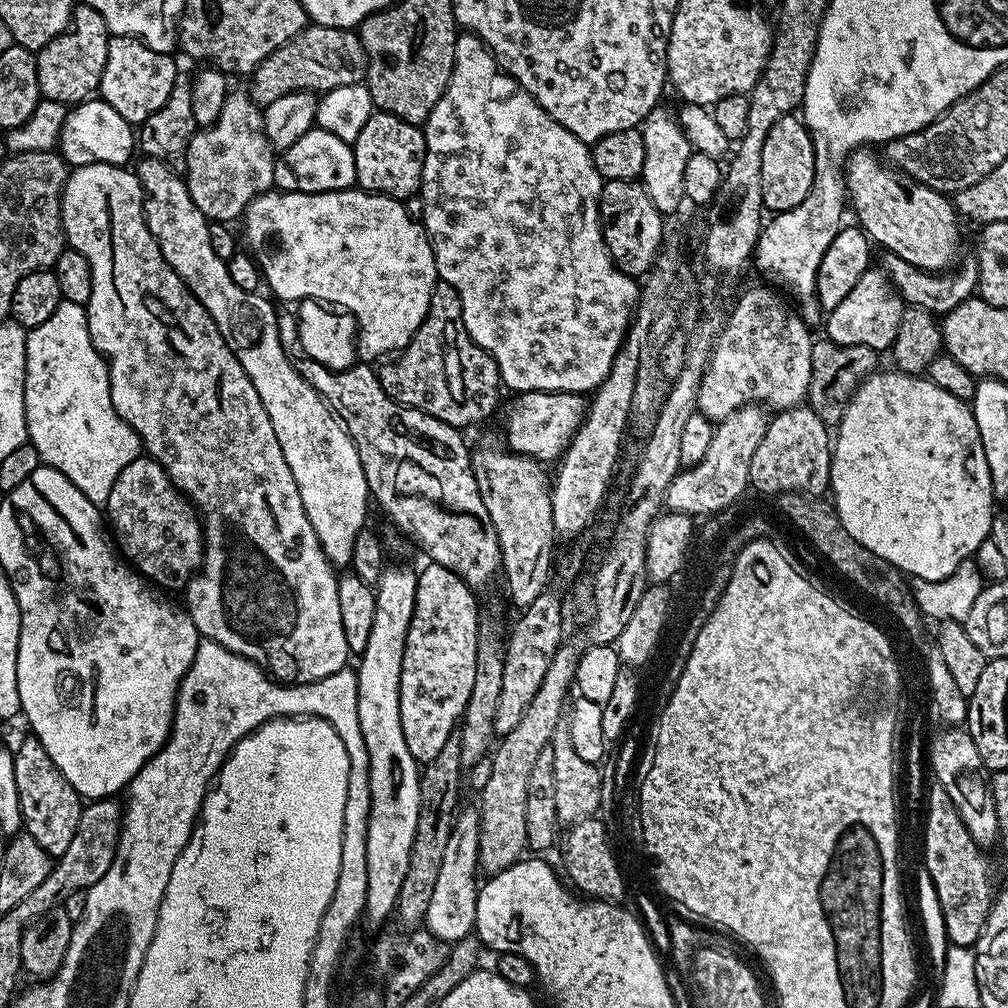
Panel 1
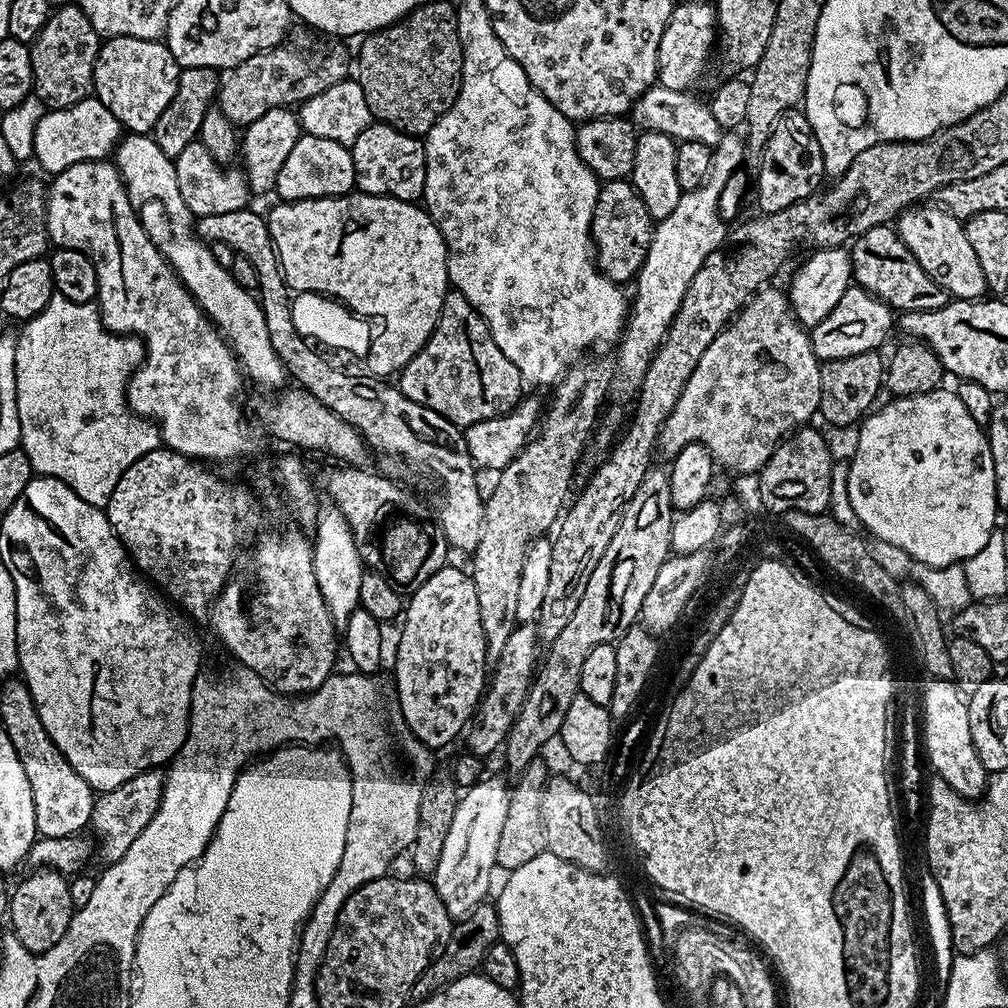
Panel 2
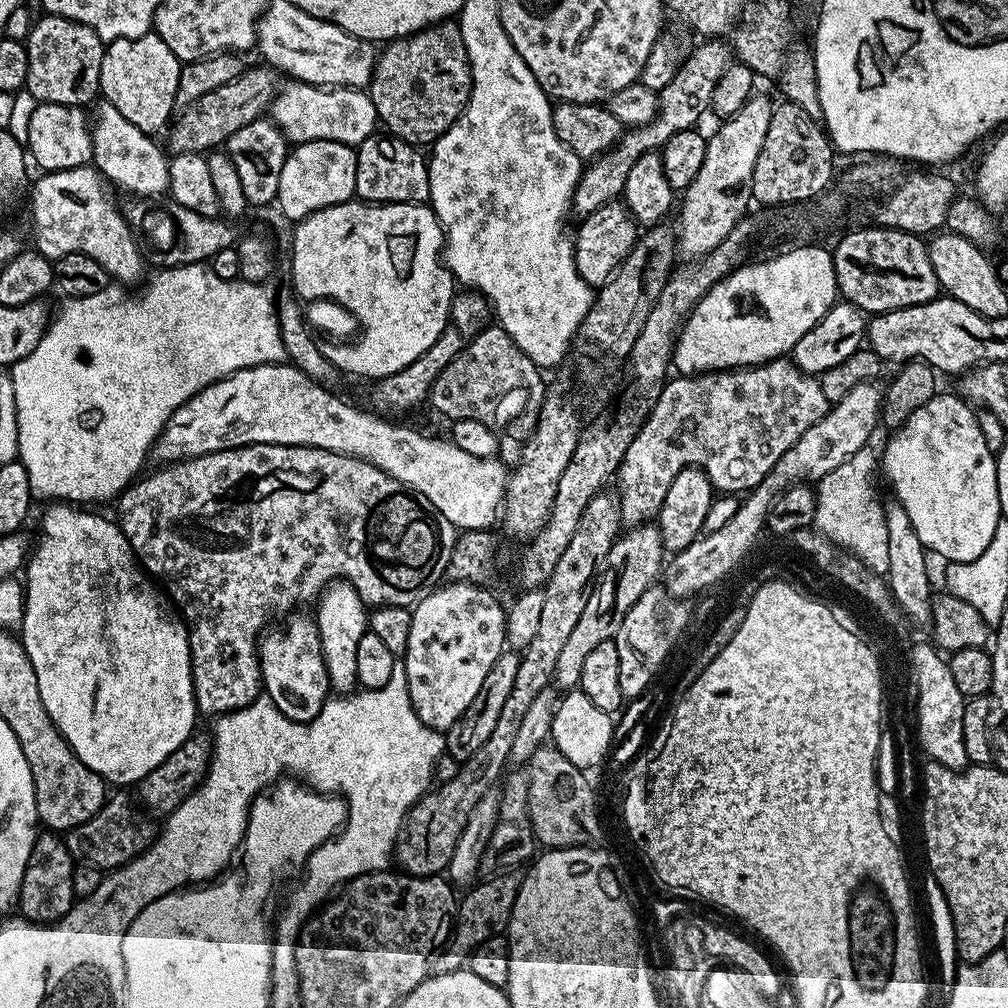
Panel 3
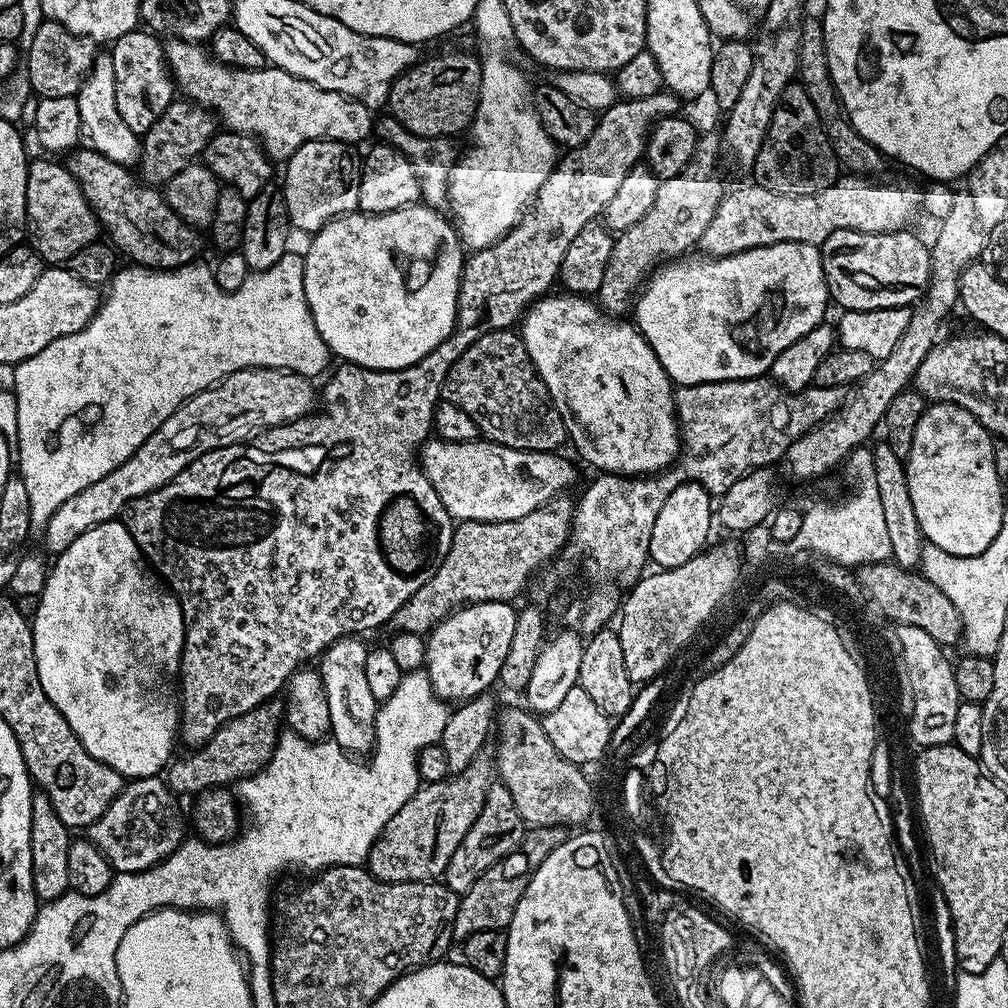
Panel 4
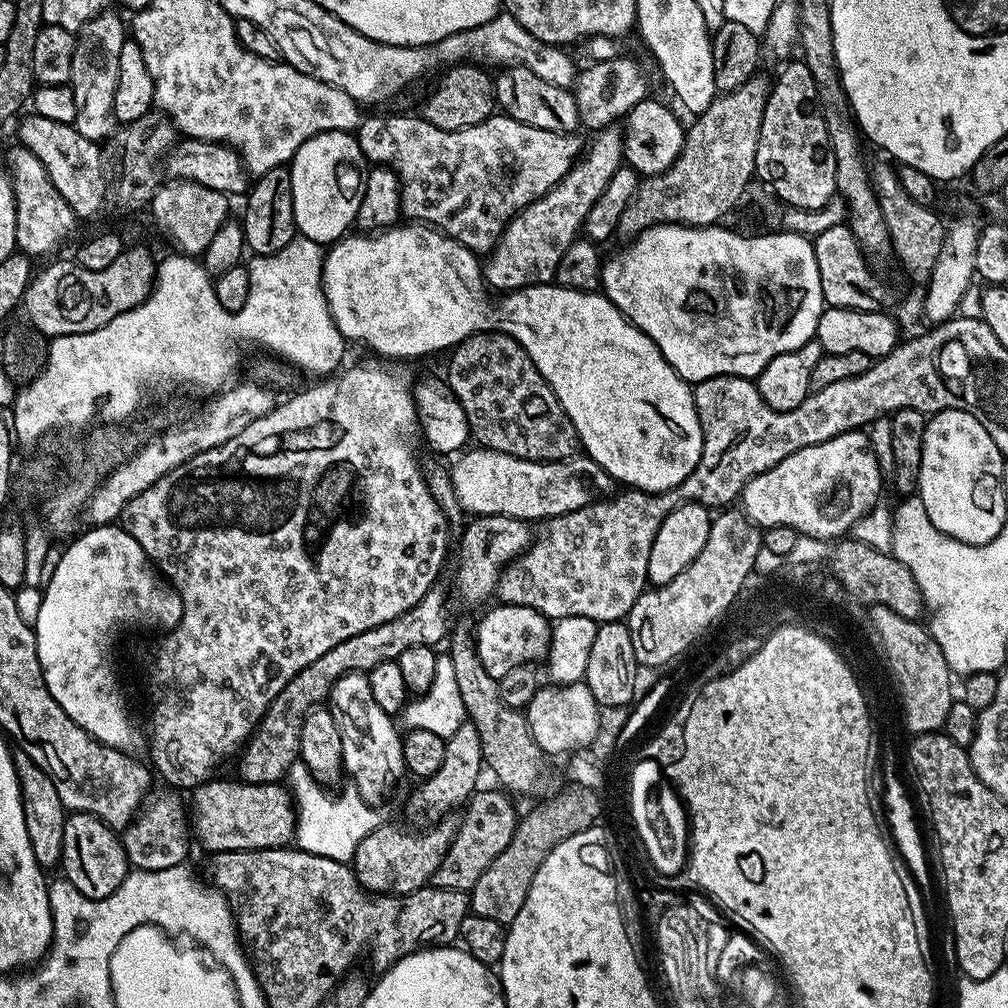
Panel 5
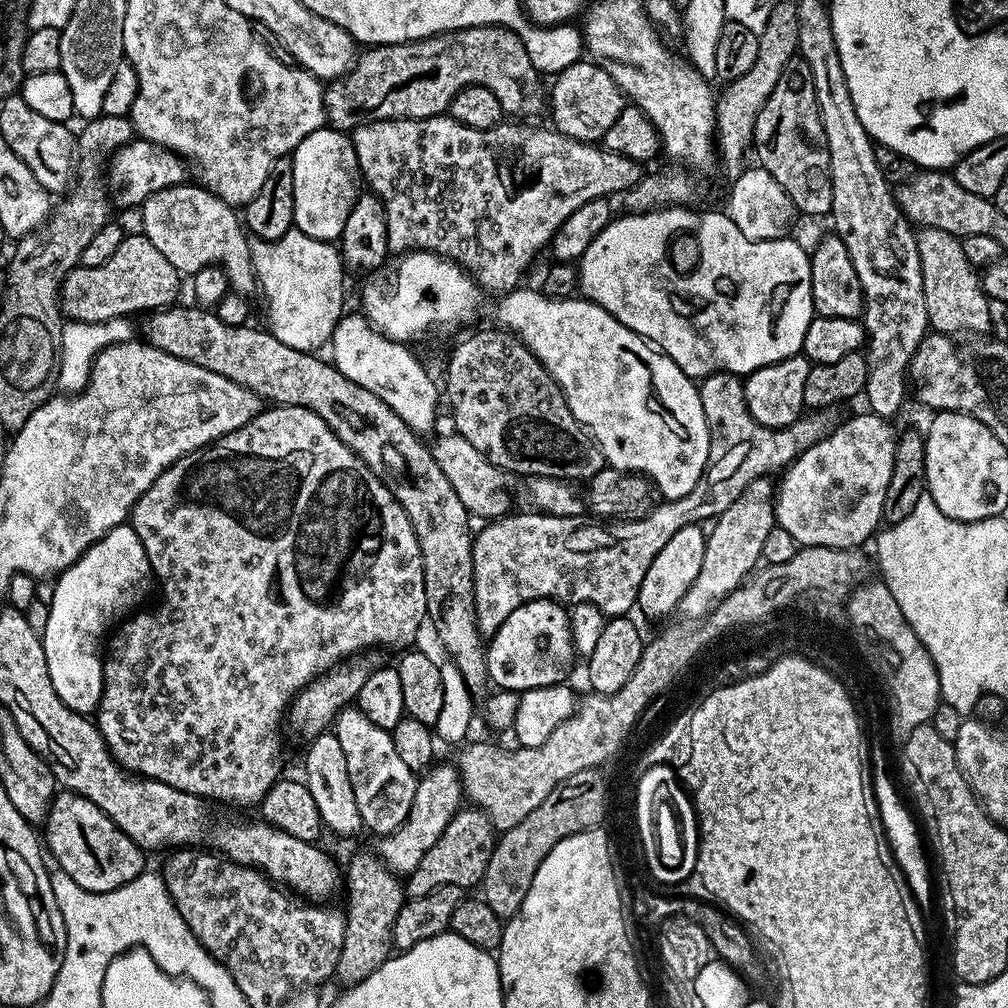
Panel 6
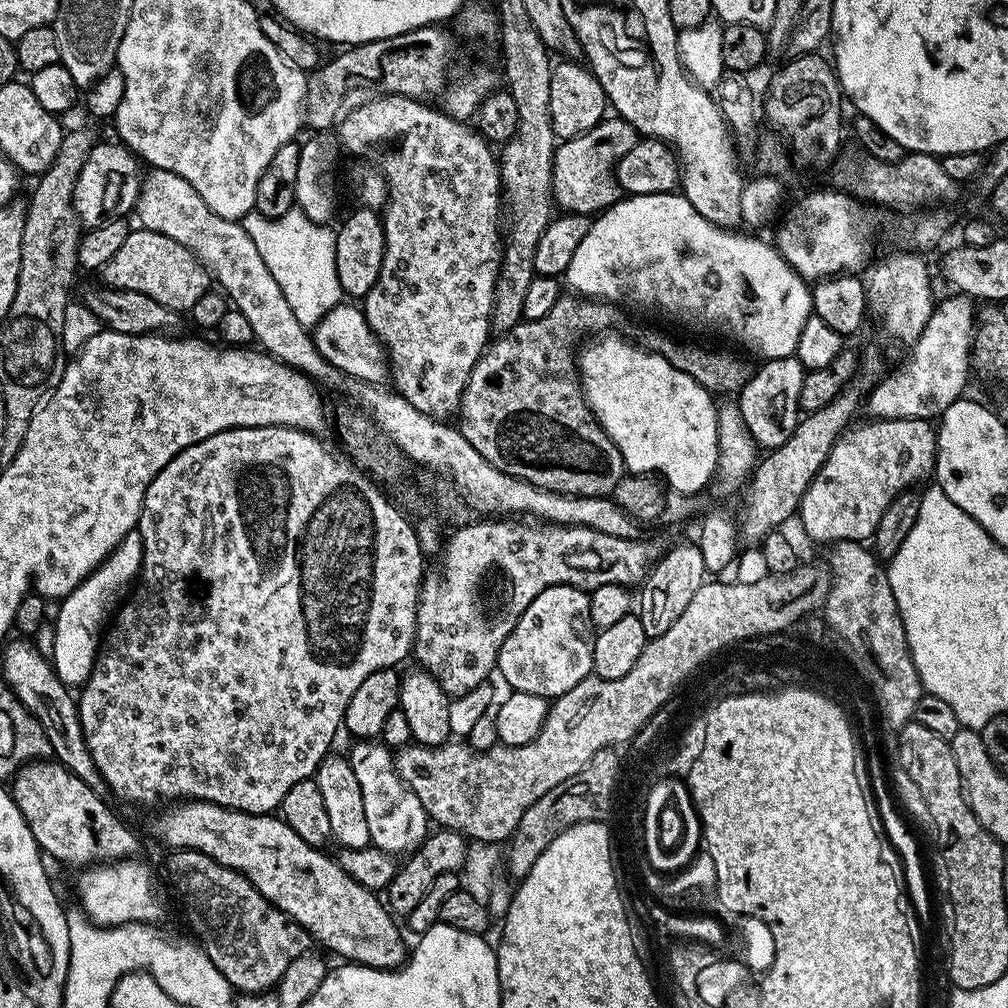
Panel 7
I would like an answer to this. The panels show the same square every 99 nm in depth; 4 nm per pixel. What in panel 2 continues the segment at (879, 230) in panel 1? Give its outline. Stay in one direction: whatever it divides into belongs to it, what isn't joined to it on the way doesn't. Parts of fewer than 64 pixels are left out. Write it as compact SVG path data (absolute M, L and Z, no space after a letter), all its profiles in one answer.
M909 206L905 208L895 221L894 227L897 234L902 238L902 242L906 242L906 246L910 250L910 254L914 254L918 266L922 266L922 270L926 270L926 274L930 274L932 281L940 288L943 288L949 297L957 300L981 299L988 292L986 274L982 274L982 266L970 246L970 238L966 238L966 230L963 223L956 220L950 213L945 212L939 206L933 206L933 208L920 207L924 206Z

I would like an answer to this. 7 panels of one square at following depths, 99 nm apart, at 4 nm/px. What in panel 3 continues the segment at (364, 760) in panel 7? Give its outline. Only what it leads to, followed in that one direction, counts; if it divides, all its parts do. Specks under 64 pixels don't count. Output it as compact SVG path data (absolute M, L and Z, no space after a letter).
M333 582L319 597L320 609L314 612L316 629L320 632L320 645L326 662L329 685L337 693L348 694L357 687L358 681L358 642L370 631L368 626L369 609L362 597L347 582Z

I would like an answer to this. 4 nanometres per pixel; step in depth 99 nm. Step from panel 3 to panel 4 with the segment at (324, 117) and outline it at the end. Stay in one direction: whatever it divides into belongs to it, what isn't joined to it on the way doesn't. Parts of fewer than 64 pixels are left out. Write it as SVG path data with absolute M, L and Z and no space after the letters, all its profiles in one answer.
M175 38L169 39L166 44L166 63L170 69L170 75L174 81L175 87L180 88L185 97L191 103L198 104L200 107L207 109L209 112L215 114L218 117L219 123L223 125L225 129L233 132L243 132L246 136L252 136L256 140L260 141L260 147L264 149L265 154L269 160L273 162L286 162L290 159L302 145L311 140L337 140L343 144L351 144L353 146L359 145L359 140L364 140L369 135L370 137L374 132L374 112L373 109L366 107L362 102L358 102L352 96L343 96L340 92L331 92L330 90L322 90L318 86L314 86L309 80L303 80L298 78L294 74L290 74L286 70L281 68L273 68L271 66L265 66L262 68L255 68L254 70L246 70L243 68L233 68L224 63L223 60L210 54L207 47L201 46L199 43L191 40L177 40Z

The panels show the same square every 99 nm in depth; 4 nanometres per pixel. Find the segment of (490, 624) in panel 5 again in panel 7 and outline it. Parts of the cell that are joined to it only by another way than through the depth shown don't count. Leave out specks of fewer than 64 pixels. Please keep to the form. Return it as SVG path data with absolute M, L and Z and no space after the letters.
M555 584L518 618L514 630L502 642L502 650L496 659L498 676L505 680L513 692L538 694L545 698L555 698L574 690L578 682L593 675L594 629L590 618L591 595L583 588L572 584Z

